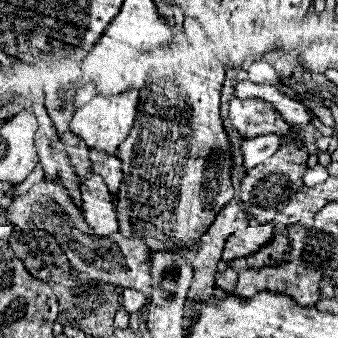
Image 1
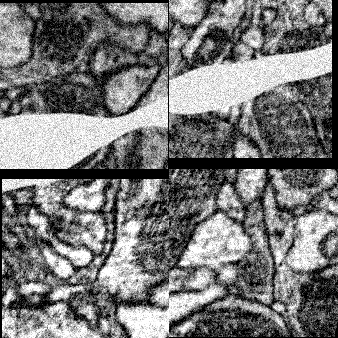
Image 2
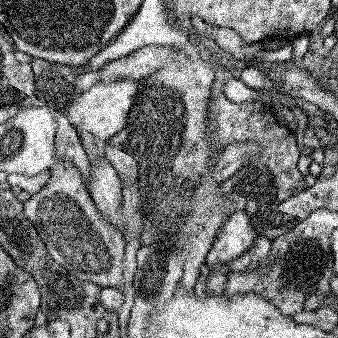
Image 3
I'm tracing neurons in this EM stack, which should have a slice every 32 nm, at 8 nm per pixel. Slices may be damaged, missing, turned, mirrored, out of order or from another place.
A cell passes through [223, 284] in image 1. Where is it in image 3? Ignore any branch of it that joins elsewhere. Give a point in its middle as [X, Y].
[215, 285]

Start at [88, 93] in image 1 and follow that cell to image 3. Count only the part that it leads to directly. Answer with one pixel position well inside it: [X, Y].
[85, 80]

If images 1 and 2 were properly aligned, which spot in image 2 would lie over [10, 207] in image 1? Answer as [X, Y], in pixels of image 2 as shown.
[333, 184]

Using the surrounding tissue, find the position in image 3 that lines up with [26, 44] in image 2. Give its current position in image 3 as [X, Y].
[336, 248]

